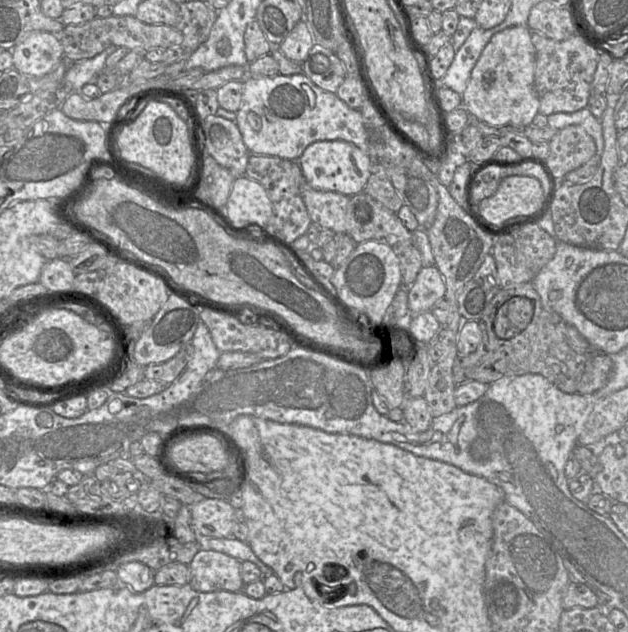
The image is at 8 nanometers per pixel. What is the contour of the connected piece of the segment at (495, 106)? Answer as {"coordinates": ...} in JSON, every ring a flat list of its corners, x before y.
{"coordinates":[[528,26,506,28,492,36,471,71,462,106,478,120,492,126,527,126,539,113,534,84,535,48]]}

